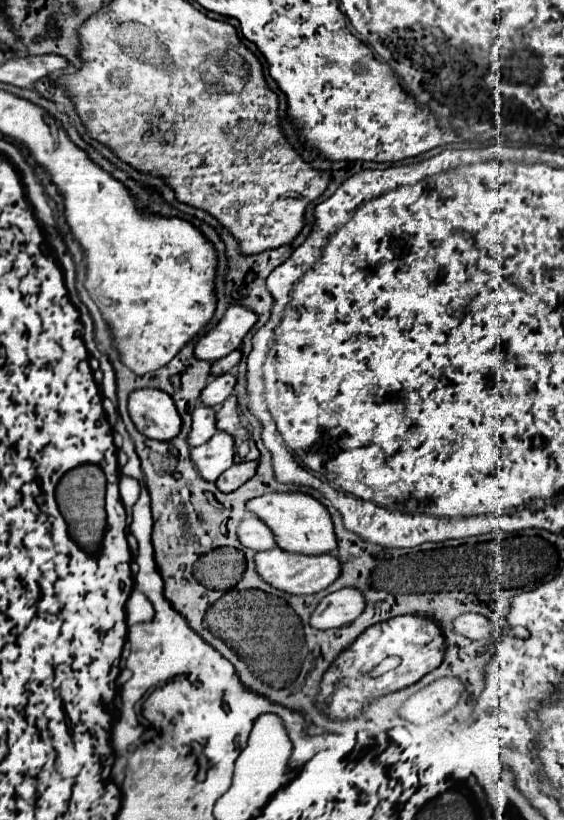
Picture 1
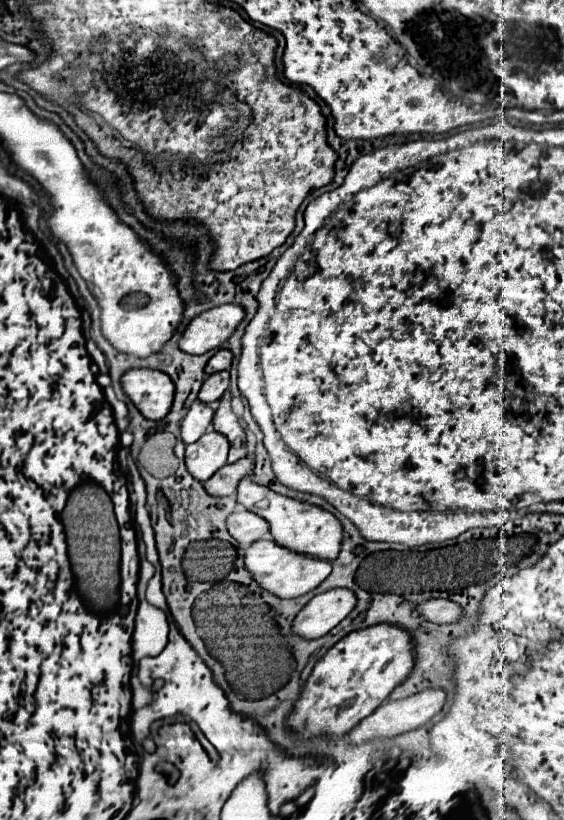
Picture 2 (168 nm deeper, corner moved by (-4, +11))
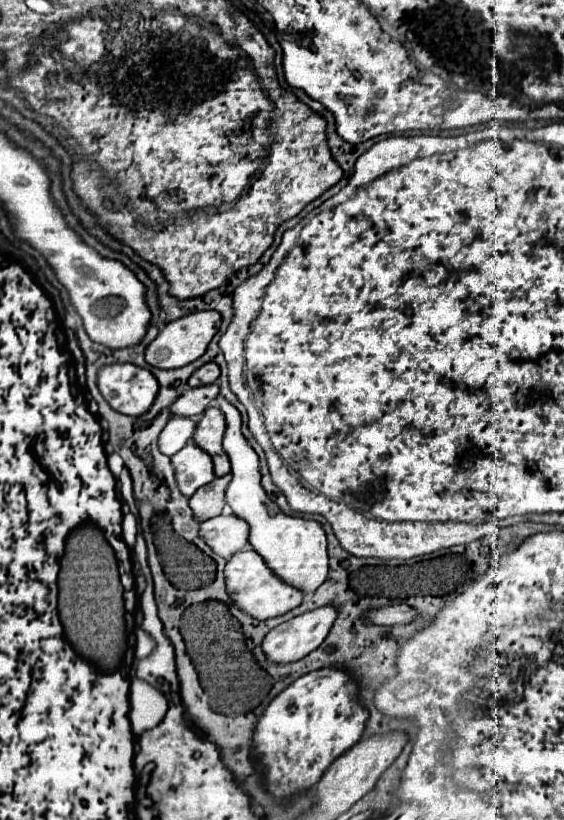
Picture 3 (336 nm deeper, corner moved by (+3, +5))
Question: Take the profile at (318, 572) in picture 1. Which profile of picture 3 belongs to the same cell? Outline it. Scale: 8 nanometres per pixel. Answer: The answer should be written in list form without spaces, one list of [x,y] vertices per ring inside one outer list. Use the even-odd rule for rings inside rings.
[[[242,550],[238,554],[234,554],[228,564],[226,564],[226,586],[230,596],[234,598],[234,602],[248,612],[250,616],[258,618],[258,620],[266,620],[266,618],[274,618],[280,616],[292,608],[296,608],[298,604],[302,604],[304,592],[296,590],[294,586],[286,584],[284,580],[276,578],[272,574],[272,570],[266,566],[266,562],[262,560],[262,556],[254,550]]]

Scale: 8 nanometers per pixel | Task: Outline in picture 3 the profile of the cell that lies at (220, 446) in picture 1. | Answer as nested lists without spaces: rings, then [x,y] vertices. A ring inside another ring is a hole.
[[[188,442],[178,454],[172,456],[172,466],[176,470],[176,480],[180,492],[188,498],[204,484],[216,478],[212,458],[194,442]]]

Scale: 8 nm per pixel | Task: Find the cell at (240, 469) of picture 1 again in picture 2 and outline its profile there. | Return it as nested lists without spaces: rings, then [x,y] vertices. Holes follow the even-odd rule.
[[[253,458],[237,460],[235,464],[227,464],[221,470],[217,470],[203,486],[209,492],[209,496],[233,496],[237,490],[237,484],[243,476],[247,476],[253,470]]]

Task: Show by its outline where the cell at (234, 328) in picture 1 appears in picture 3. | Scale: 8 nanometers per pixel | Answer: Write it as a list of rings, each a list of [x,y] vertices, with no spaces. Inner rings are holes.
[[[210,310],[208,312],[194,312],[190,316],[168,322],[164,326],[164,330],[156,336],[156,340],[148,346],[146,362],[156,368],[182,368],[182,366],[194,362],[196,358],[200,358],[206,352],[210,340],[218,332],[220,324],[222,324],[220,312],[210,312]]]

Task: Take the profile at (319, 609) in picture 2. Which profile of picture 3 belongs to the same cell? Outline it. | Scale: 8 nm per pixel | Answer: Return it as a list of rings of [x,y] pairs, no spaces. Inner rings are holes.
[[[320,606],[270,630],[262,648],[272,662],[300,660],[322,644],[334,622],[336,608]]]

